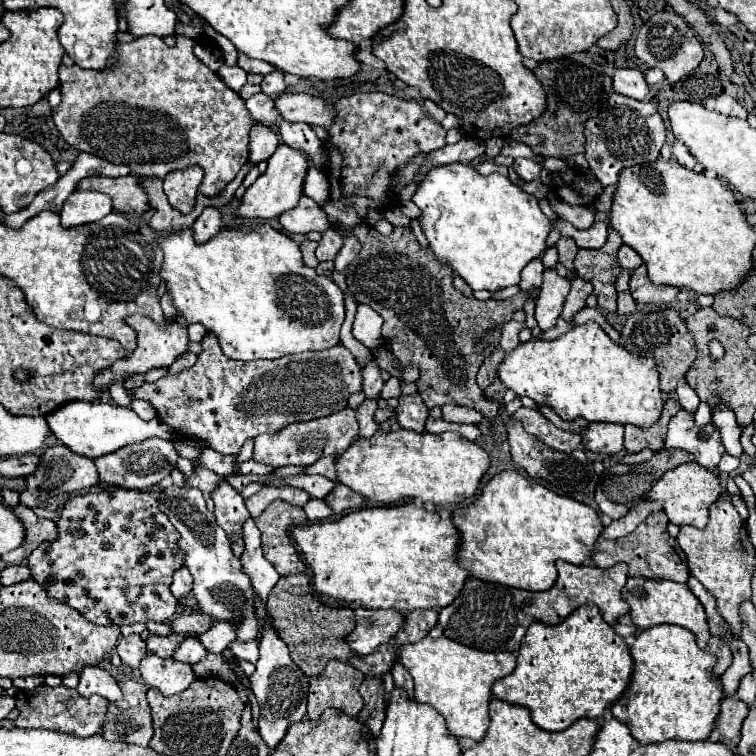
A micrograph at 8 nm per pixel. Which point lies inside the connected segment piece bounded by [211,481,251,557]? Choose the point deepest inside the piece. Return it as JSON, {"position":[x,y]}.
{"position":[230,509]}

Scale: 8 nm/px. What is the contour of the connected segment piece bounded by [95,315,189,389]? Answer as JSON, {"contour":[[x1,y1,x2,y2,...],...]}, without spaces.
{"contour":[[131,315,127,319,127,323,137,331,137,349,133,353,127,353,121,361,117,361,111,367,111,371,103,371,103,375,95,379,97,387,109,389,111,383,123,381,127,375,147,373,153,367,169,367,179,355,183,355,187,351,187,343,189,343,187,327,183,327,179,323,167,323,165,327,159,327,159,325,153,325,153,321,149,317,143,317,143,315]]}

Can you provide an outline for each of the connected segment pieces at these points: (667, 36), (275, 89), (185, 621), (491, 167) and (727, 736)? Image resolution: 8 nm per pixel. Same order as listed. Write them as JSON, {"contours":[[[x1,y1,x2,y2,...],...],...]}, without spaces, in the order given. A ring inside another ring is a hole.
{"contours":[[[657,13,653,15,637,33,635,55,649,67,657,67,665,73,669,83,677,83,689,75,703,61,703,47,689,23,685,23,677,13]],[[273,71,269,75,265,75,263,83,261,83,261,91,269,97,277,97,285,91,285,83,283,83,283,71]],[[185,613,185,615,179,615,177,619,171,621,171,631,181,633,181,635,205,633,209,627,211,627,211,619,201,613]],[[483,161,479,167,477,167,477,171,481,173,481,175,489,175,489,173,501,173,501,175,509,175,509,169,507,167,503,167,503,165,495,165,493,161]],[[735,695,725,697,721,701,721,709,719,709,717,723,715,723,713,731,725,741,739,739,739,729,741,729,743,719,747,717,747,711,749,711,749,707,743,701,739,701]]]}

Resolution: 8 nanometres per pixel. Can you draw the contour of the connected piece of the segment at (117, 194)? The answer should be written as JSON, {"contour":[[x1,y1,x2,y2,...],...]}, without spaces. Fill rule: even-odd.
{"contour":[[135,175,127,177,93,177,93,179,81,179,77,183,77,191,101,191,107,193,113,201,113,209,119,213,135,213,141,215,149,209,147,195,139,185,139,179]]}

